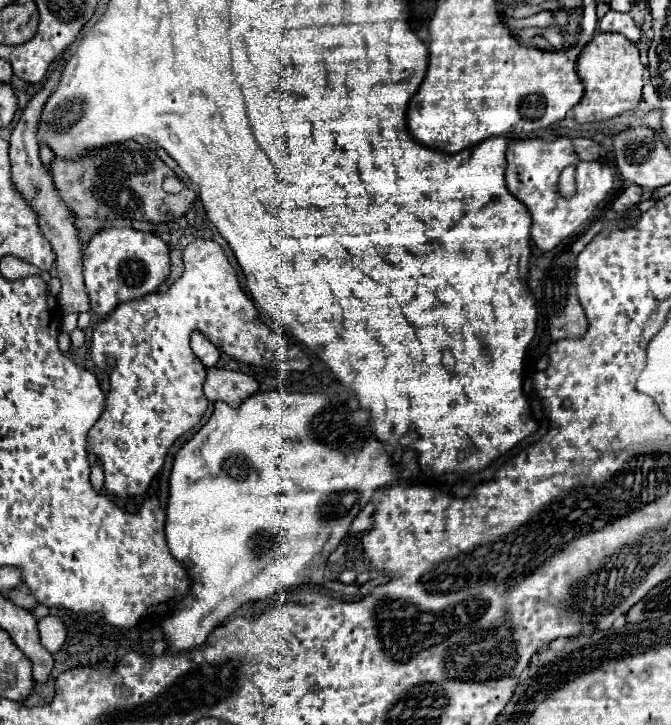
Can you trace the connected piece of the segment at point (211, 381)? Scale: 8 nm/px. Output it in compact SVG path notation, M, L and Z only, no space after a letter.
M208 368L208 376L204 382L204 396L210 402L224 400L230 406L240 406L242 400L258 392L258 382L242 372L226 370L226 368Z

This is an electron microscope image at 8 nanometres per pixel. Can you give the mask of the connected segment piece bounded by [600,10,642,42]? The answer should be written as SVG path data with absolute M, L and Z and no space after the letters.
M610 10L600 20L600 30L602 32L618 32L618 34L624 34L632 42L638 42L642 38L642 30L634 24L632 16L630 14L622 14L622 12L614 12L614 10Z

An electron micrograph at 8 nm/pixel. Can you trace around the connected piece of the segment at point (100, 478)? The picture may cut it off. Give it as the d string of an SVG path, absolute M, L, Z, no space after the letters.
M96 460L94 466L92 466L92 476L90 476L90 480L92 480L94 490L102 490L102 486L104 486L104 468L102 468L102 464L100 464L98 460Z

